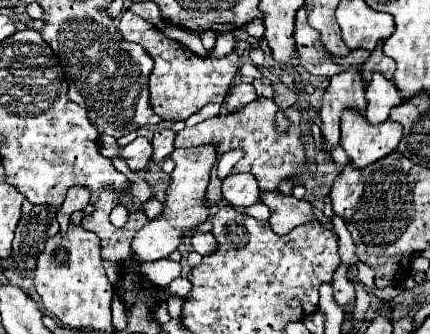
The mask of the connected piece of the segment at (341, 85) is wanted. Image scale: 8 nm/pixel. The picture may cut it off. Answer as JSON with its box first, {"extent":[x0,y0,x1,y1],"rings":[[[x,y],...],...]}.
{"extent":[319,68,367,152],"rings":[[[355,68],[343,70],[335,76],[331,76],[329,86],[323,94],[323,106],[319,110],[321,116],[321,132],[327,140],[327,152],[339,144],[339,118],[345,108],[357,108],[359,112],[365,112],[367,100],[365,100],[365,82],[361,78],[361,72]]]}

